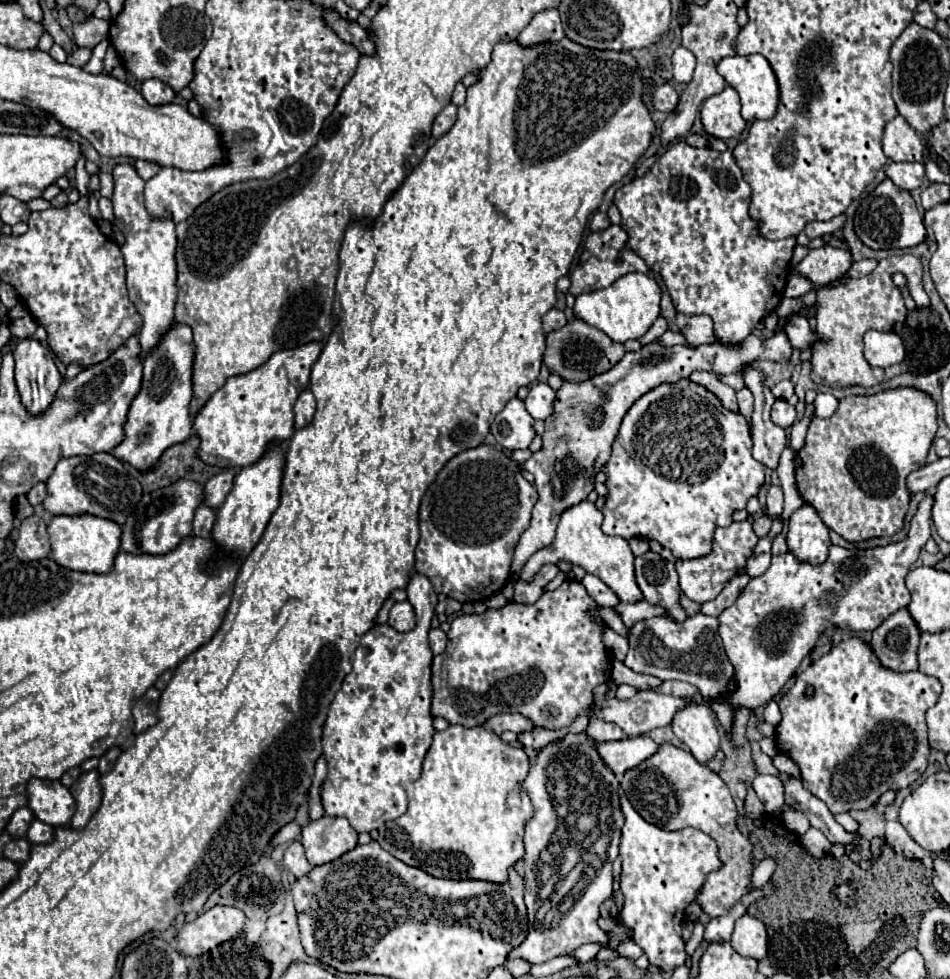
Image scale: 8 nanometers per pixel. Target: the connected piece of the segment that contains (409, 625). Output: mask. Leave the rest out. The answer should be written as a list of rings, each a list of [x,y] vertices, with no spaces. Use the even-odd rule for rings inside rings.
[[[396,602],[390,610],[390,618],[388,624],[392,628],[396,628],[398,632],[408,632],[416,626],[416,616],[414,616],[414,608],[410,602]]]

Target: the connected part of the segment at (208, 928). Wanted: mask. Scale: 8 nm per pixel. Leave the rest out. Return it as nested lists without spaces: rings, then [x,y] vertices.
[[[214,906],[180,928],[176,948],[184,956],[202,956],[204,952],[242,936],[244,922],[246,916],[242,910],[234,906]]]

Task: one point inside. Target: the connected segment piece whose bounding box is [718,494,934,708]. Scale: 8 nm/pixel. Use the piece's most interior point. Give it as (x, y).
(773, 625)

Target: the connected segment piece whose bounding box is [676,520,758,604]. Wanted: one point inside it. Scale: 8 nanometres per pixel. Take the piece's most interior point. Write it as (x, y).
(703, 578)

